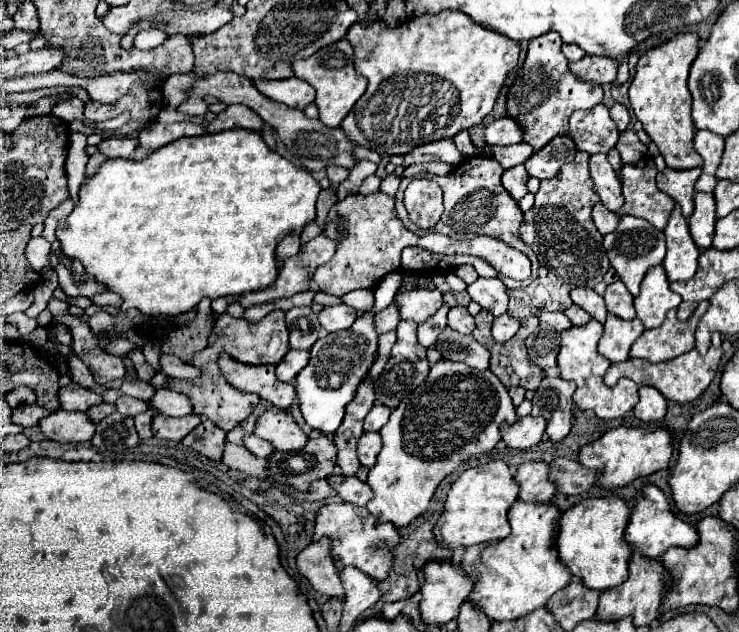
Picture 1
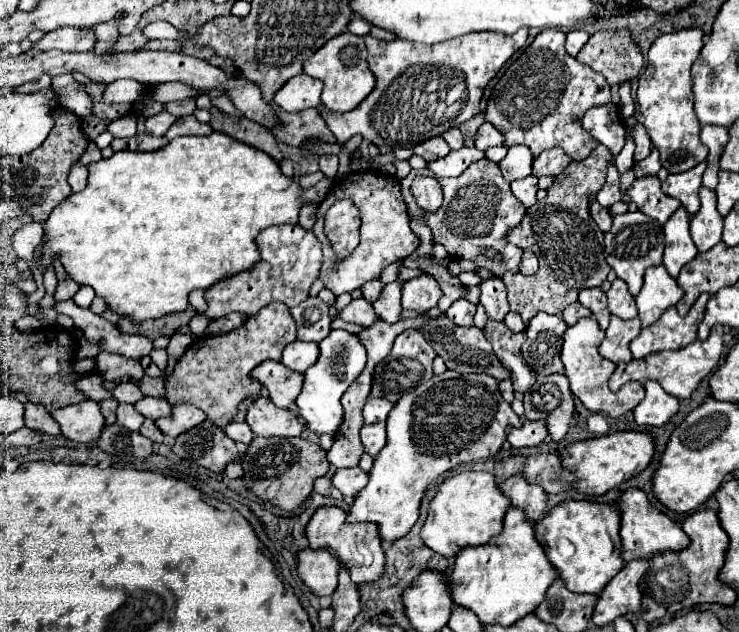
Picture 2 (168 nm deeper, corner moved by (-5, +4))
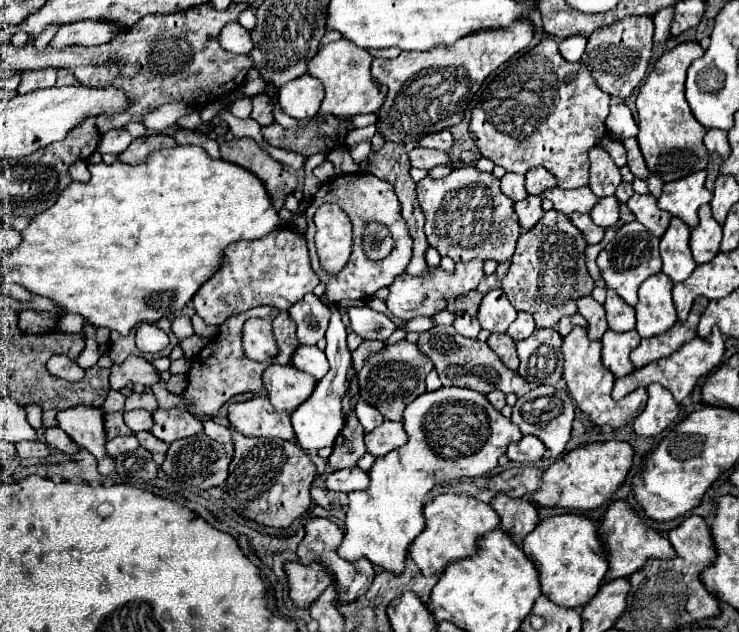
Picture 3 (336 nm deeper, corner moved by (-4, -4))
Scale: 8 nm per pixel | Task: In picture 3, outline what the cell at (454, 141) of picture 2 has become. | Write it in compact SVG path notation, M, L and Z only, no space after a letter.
M441 130L441 132L435 132L435 134L423 136L417 144L423 146L423 148L437 148L437 150L447 152L453 146L453 136L451 136L449 130Z

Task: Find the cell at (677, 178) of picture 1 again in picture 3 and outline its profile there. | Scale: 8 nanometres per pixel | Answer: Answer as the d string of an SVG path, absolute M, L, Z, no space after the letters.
M705 170L693 172L681 180L663 184L659 208L671 216L681 218L689 228L699 224L697 210L711 200L711 192L705 188Z

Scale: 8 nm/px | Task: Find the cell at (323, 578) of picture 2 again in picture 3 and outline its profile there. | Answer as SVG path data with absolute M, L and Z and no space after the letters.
M287 562L285 572L289 580L289 598L299 608L309 608L313 600L333 584L331 574L317 562L307 566L301 562Z

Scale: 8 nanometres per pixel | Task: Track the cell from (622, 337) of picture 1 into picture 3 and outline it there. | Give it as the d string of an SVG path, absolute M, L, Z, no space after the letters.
M607 330L601 338L603 344L603 364L607 370L611 370L617 378L619 376L627 376L635 370L635 366L629 360L629 354L633 348L639 346L639 334L637 330L629 330L629 332L613 332Z

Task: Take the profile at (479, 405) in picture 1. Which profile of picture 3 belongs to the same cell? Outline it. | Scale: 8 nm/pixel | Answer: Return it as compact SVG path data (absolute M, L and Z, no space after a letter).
M457 386L439 388L415 398L405 408L403 424L409 442L379 456L369 470L369 488L349 494L345 536L337 550L343 560L367 558L393 574L405 570L407 548L425 528L425 496L439 484L489 474L497 466L499 456L507 452L507 446L523 438L519 428L497 412L485 394Z

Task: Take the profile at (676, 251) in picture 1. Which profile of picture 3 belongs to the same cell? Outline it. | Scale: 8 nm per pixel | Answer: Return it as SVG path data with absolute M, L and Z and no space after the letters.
M671 218L671 224L661 238L663 272L675 284L683 282L697 266L689 248L689 232L691 230L685 222L679 222L679 218Z

